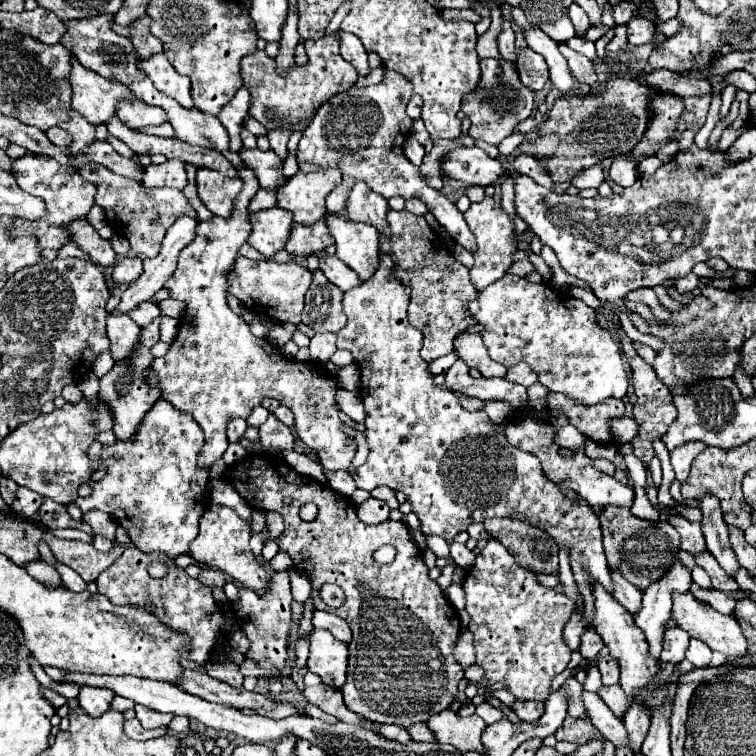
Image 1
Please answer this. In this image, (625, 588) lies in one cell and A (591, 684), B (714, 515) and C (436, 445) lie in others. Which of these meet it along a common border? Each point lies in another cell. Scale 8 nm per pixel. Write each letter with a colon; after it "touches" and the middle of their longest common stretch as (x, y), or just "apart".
A: apart
B: apart
C: touches (612, 582)

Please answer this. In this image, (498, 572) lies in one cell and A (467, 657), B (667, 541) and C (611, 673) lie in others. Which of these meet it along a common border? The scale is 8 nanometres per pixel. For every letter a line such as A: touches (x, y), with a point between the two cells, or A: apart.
A: touches (472, 644)
B: apart
C: apart

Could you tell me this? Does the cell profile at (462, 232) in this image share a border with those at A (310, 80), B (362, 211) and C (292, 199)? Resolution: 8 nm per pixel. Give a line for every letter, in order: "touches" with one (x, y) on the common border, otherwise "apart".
A: touches (317, 109)
B: touches (368, 188)
C: touches (334, 187)

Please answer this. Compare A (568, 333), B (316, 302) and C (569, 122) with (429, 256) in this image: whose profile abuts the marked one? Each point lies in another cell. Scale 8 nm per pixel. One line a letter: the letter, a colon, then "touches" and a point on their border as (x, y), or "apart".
A: touches (468, 309)
B: apart
C: apart

